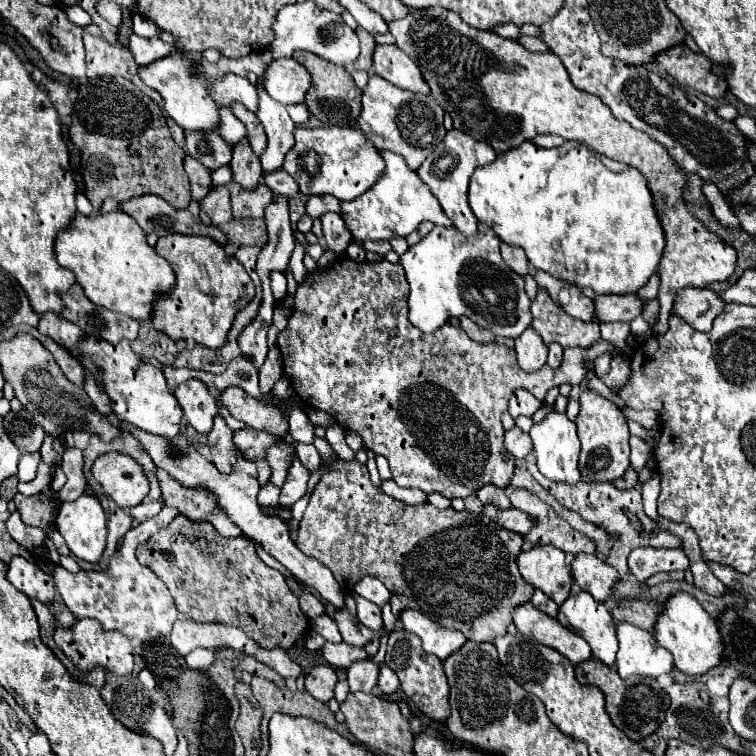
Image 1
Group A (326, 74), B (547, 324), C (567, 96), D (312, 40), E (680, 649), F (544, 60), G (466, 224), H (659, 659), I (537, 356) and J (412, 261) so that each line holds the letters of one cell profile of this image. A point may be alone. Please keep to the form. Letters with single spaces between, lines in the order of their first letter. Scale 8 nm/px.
A
B
C F
D
E
G
H
I
J

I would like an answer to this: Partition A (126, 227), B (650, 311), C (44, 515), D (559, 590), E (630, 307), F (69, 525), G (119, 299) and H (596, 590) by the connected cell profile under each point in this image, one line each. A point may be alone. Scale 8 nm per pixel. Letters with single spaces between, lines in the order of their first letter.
A G
B
C
D
E
F
H

